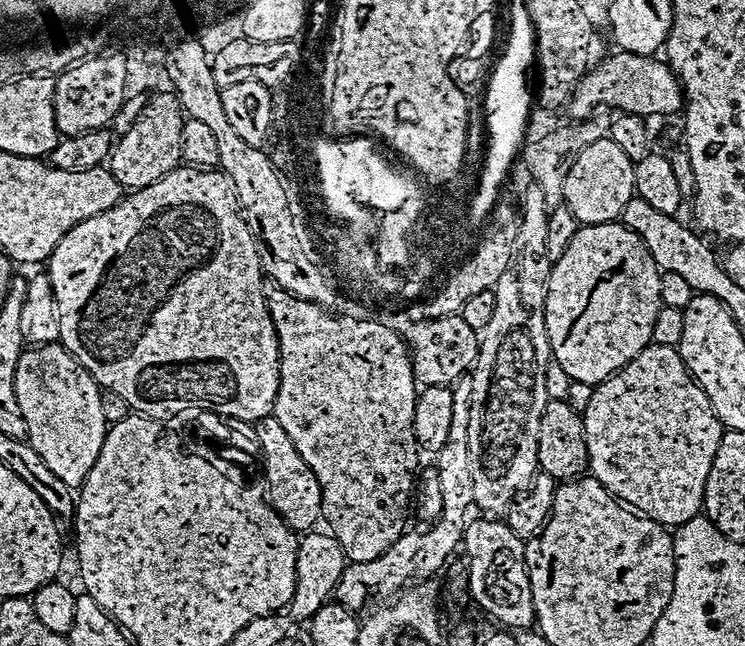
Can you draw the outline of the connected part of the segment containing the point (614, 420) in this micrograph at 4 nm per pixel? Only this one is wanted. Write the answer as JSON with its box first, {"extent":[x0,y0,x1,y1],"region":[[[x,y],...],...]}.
{"extent":[582,344,722,526],"region":[[[649,344],[626,367],[593,387],[590,404],[582,415],[591,475],[617,500],[665,526],[682,524],[703,509],[706,478],[718,450],[722,425],[676,348]]]}

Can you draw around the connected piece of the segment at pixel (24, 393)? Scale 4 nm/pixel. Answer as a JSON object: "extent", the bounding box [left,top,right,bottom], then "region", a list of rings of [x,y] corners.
{"extent":[14,342,110,489],"region":[[[57,342],[32,346],[20,353],[14,378],[14,390],[16,391],[16,401],[26,422],[27,442],[42,456],[42,461],[46,462],[46,466],[54,472],[55,477],[60,478],[69,488],[79,489],[80,485],[84,483],[86,474],[90,474],[94,462],[98,462],[102,442],[110,427],[105,416],[102,415],[100,385],[66,351],[64,345]]]}

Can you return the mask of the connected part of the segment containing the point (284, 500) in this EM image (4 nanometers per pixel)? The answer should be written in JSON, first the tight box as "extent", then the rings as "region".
{"extent":[254,415,324,534],"region":[[[275,415],[255,421],[254,444],[258,449],[259,459],[260,456],[264,459],[262,479],[268,503],[284,519],[284,525],[293,532],[305,534],[313,531],[319,525],[316,523],[321,523],[324,511],[320,483],[314,470],[306,466],[302,454],[298,454],[298,446],[290,442],[290,434],[282,430],[282,422],[278,422]]]}

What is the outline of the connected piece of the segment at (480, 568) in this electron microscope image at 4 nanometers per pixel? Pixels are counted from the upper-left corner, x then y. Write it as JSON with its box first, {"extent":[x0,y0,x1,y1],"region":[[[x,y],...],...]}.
{"extent":[462,518,536,629],"region":[[[476,518],[469,519],[468,523],[464,528],[464,536],[462,543],[462,554],[464,552],[464,556],[466,558],[466,562],[464,562],[465,575],[468,578],[468,593],[472,602],[476,602],[490,617],[494,618],[496,621],[500,622],[501,627],[505,629],[518,629],[518,628],[532,628],[535,625],[536,620],[536,611],[534,610],[533,604],[533,594],[530,591],[530,580],[528,574],[528,568],[525,566],[524,562],[524,546],[525,541],[518,538],[516,534],[512,530],[510,530],[508,524],[500,518],[480,518],[484,520],[476,520]]]}

